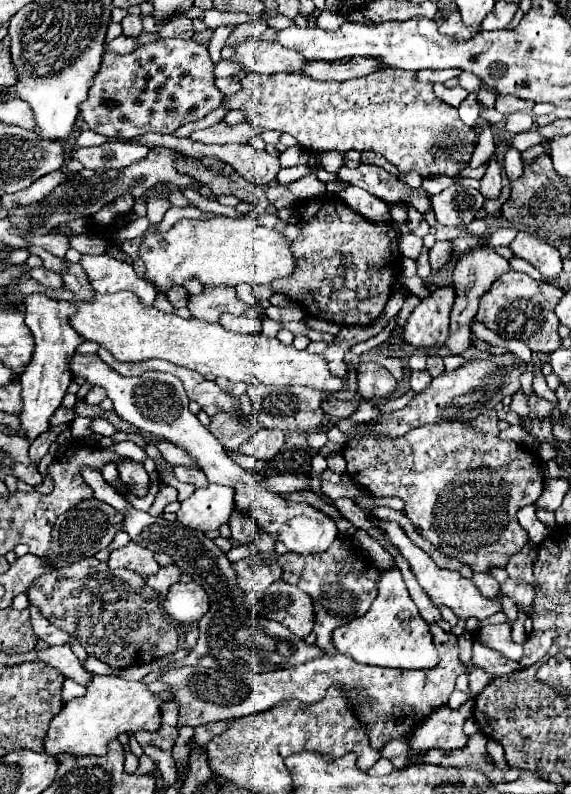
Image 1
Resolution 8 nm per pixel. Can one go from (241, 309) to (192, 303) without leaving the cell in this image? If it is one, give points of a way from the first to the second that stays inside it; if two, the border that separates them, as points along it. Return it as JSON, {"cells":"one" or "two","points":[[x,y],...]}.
{"cells":"one","points":[[220,298]]}

